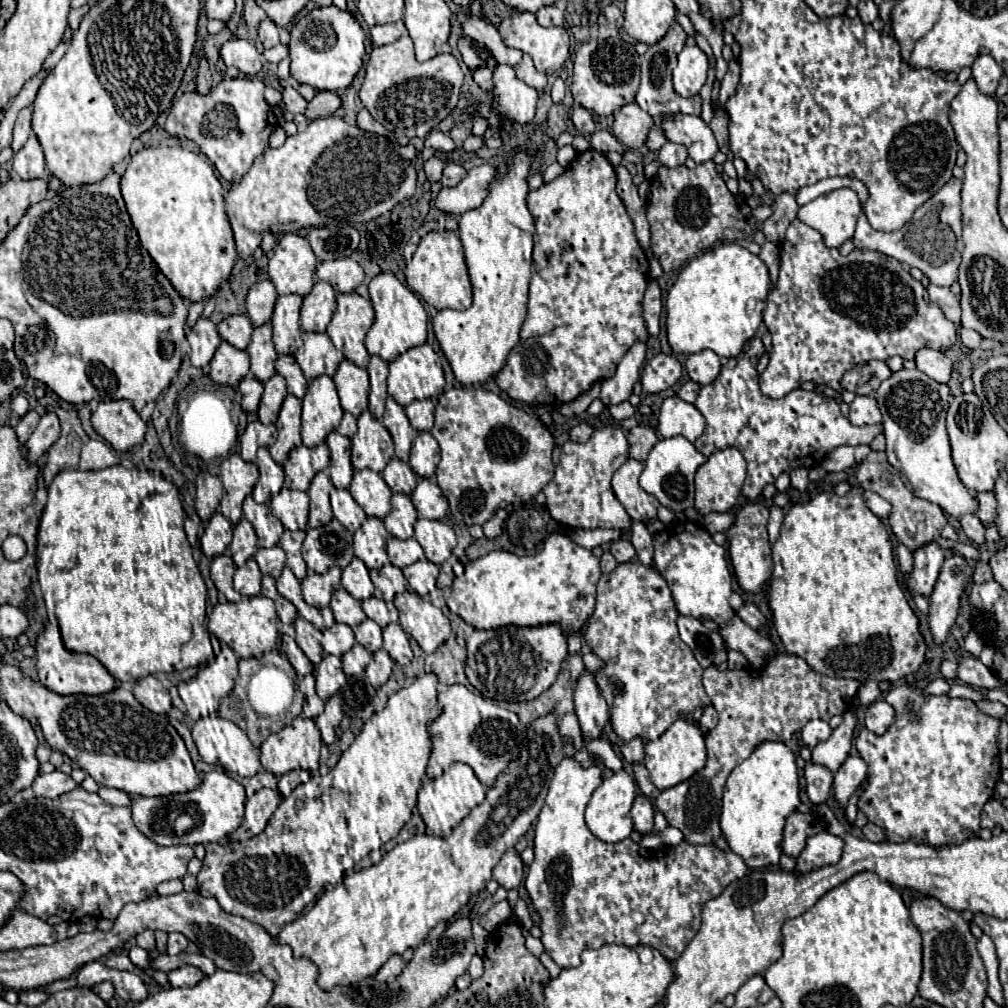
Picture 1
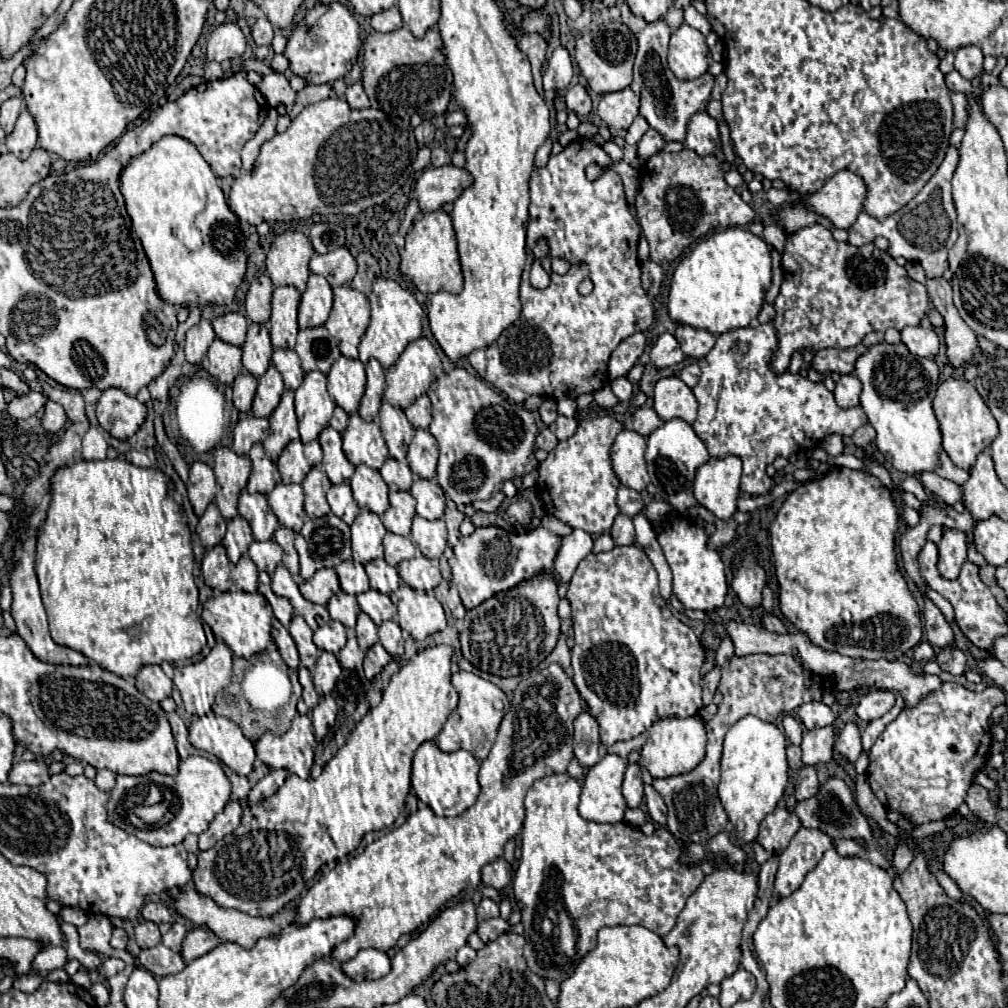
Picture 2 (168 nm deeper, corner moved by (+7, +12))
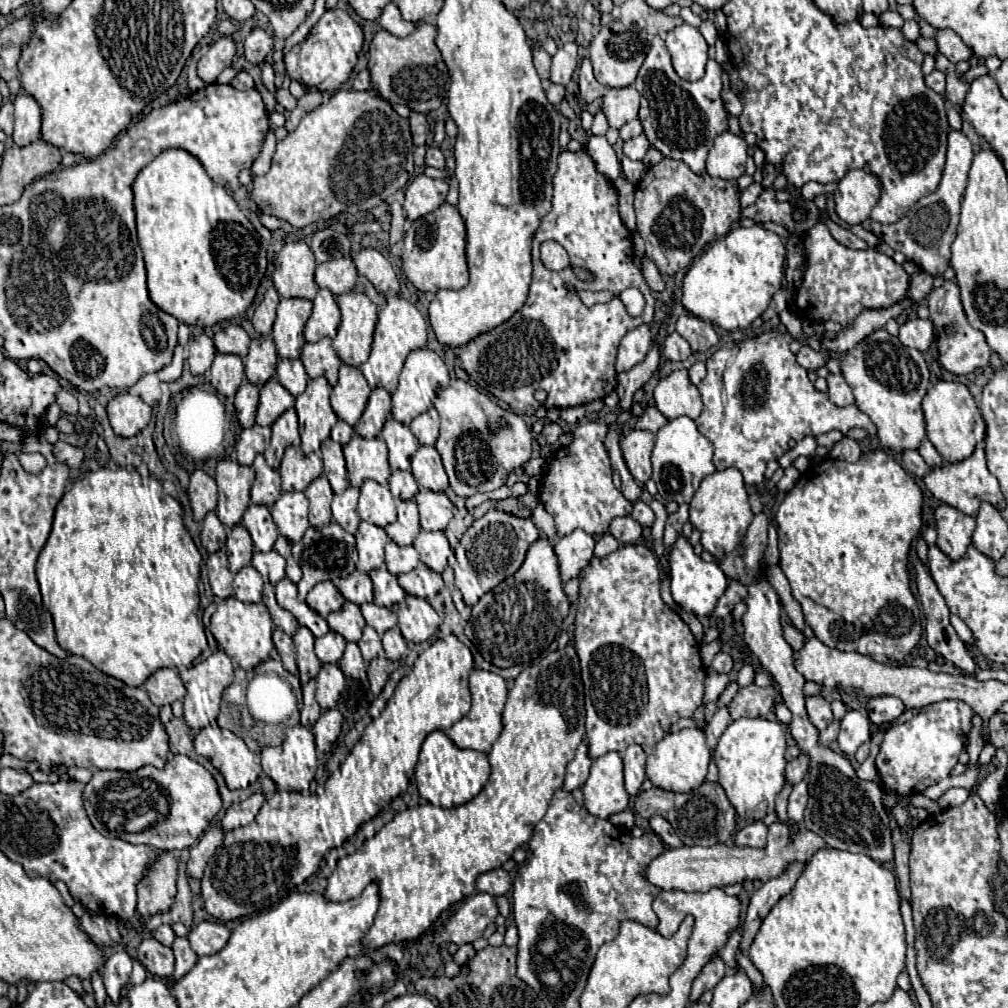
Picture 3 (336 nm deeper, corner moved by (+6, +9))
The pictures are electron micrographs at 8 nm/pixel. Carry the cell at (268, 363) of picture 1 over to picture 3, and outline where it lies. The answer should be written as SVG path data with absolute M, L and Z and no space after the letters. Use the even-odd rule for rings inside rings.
M271 336L255 338L249 346L249 354L243 358L245 376L255 386L263 386L273 374L277 364L277 350Z

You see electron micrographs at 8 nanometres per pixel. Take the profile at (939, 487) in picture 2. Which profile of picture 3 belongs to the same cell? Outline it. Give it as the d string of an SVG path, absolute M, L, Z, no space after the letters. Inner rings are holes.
M909 450L909 452L903 452L903 464L905 464L905 468L907 470L911 470L911 474L915 476L915 478L925 478L927 474L929 474L929 466L925 464L925 460L919 456L919 452L915 452L915 450Z

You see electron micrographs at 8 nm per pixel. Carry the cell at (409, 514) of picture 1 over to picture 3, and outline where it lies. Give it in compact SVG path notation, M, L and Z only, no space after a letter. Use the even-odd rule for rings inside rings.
M413 500L397 502L397 520L385 528L389 538L399 546L411 546L419 530L421 526L419 526L419 514L415 502Z

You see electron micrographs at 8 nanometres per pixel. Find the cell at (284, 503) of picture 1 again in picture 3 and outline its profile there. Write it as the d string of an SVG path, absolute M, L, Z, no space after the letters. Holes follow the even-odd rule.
M283 492L271 508L279 534L289 538L291 542L299 542L305 530L309 528L307 506L309 500L305 498L303 492Z

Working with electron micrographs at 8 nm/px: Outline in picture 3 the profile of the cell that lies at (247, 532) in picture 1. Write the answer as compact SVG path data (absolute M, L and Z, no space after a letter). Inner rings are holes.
M237 524L227 530L227 556L229 556L229 570L233 574L237 574L243 566L251 562L253 542L245 526Z

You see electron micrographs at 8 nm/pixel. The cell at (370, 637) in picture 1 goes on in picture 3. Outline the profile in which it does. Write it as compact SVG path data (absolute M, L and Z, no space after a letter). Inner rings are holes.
M371 626L363 628L363 636L361 636L361 640L357 644L359 644L361 654L363 654L363 658L367 662L373 660L373 658L377 658L383 652L383 648L381 648L381 636Z

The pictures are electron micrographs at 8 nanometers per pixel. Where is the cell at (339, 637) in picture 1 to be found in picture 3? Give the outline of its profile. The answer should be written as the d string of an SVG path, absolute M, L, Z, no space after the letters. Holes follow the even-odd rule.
M329 632L315 640L315 654L323 664L337 664L345 652L345 638L337 632Z

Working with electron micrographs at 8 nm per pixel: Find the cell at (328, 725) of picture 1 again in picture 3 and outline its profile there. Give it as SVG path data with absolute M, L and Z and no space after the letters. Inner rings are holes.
M331 708L331 710L323 710L315 726L311 728L315 734L319 756L327 756L332 751L337 736L341 732L341 722L343 722L341 712L337 708Z

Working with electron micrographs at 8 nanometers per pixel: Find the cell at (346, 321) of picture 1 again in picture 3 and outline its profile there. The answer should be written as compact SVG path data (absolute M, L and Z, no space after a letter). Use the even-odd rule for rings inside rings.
M357 292L341 294L335 300L341 310L341 324L333 346L345 364L359 368L371 352L377 306L365 294Z

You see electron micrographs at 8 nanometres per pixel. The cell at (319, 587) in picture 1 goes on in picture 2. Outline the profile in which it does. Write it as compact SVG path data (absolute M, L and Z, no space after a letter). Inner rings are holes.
M334 569L316 571L310 581L306 581L306 583L300 585L300 591L302 591L302 595L304 595L306 599L310 599L312 603L326 605L326 603L330 601L330 597L340 591L338 575L336 575Z

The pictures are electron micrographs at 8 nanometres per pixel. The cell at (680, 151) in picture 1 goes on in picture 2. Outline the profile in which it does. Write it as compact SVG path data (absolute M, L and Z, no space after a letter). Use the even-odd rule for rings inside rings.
M648 129L648 131L642 135L642 139L638 141L636 153L638 153L638 157L642 157L642 159L650 159L650 157L652 157L654 153L658 153L662 147L664 147L664 139L658 135L658 131Z

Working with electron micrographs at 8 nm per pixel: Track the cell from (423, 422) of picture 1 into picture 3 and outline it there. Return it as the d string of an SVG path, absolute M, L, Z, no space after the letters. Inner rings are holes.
M435 408L425 410L423 414L415 416L409 426L411 426L415 438L417 438L421 444L433 446L435 440L437 440L437 436L439 436L439 416L437 416L437 410L435 410Z

